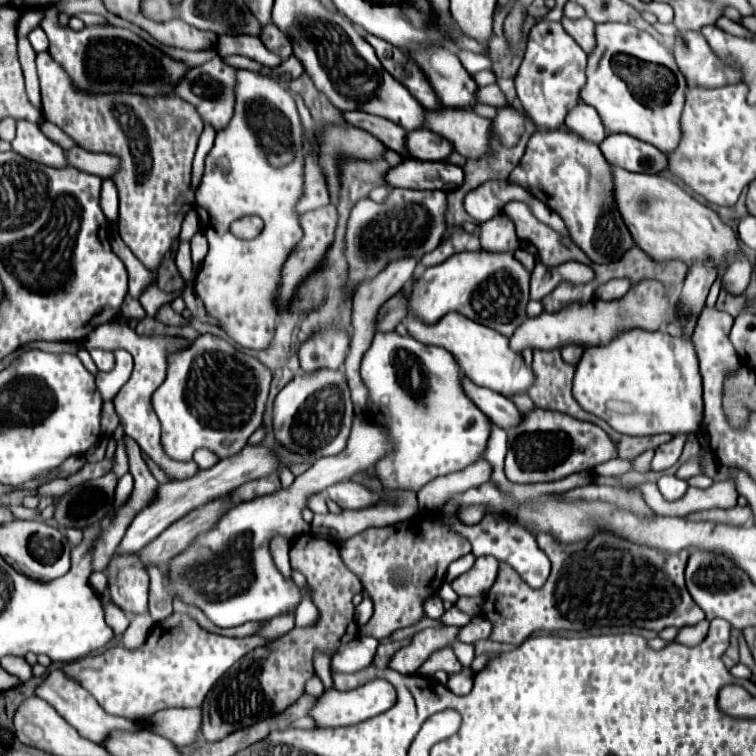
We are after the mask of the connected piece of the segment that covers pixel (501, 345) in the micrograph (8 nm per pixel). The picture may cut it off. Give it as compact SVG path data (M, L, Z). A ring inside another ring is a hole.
M449 313L443 319L439 319L439 323L427 327L427 323L419 323L419 319L411 319L411 315L407 317L407 329L409 335L413 339L419 339L421 343L427 345L437 345L443 347L447 351L451 351L451 355L455 355L455 361L459 363L461 371L477 385L493 389L501 395L509 395L509 393L521 393L527 391L533 383L533 371L525 365L523 357L519 353L515 353L507 343L509 339L505 339L503 335L499 335L497 331L483 327L471 319L467 319L465 315L459 313Z

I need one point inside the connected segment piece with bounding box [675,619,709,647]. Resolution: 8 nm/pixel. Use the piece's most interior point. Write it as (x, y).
(693, 635)

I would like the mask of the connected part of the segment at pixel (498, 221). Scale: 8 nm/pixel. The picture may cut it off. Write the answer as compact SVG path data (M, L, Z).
M503 213L485 221L479 227L479 241L485 251L509 251L513 253L521 241L515 235L515 225Z

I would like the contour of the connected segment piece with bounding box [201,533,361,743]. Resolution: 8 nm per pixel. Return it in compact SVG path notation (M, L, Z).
M305 533L299 539L295 539L295 543L291 545L289 559L291 559L291 569L307 575L307 583L311 587L311 599L319 609L319 619L313 627L291 629L283 637L275 639L273 641L275 645L253 649L217 681L215 689L209 691L201 707L203 711L201 731L203 737L211 743L227 737L229 733L241 727L249 727L251 723L259 723L269 715L287 709L303 693L305 681L313 677L313 661L311 661L313 651L321 649L333 655L339 649L341 639L347 633L351 621L353 621L353 639L357 635L357 627L353 619L355 607L351 599L355 593L361 591L361 581L343 563L339 555L339 547L333 545L333 541Z

